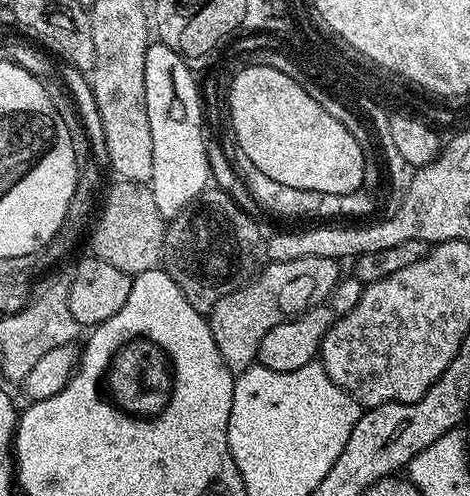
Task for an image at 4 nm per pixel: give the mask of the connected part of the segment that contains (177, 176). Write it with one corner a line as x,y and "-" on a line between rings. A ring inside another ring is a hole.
161,42
151,43
150,47
146,50
146,57
144,58
144,86
147,90
147,110
148,110
148,123
151,126
152,132
152,176
149,180
148,187
154,193
156,198
156,206
160,210
160,214
164,218
173,218
178,215
182,209
187,208
194,199
205,192
208,185
211,183
211,175
209,168
209,158
206,153
208,140
202,137
202,100
198,97
198,84
194,81
194,76
190,73
191,65
187,63
183,57
179,56
177,52
172,51
167,44

